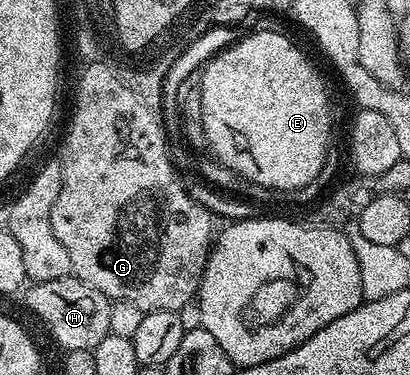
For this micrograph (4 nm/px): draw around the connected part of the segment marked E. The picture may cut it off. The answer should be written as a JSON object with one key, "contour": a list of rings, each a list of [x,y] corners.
{"contour":[[[253,30],[252,35],[245,39],[237,41],[233,47],[228,47],[224,52],[216,53],[208,59],[203,68],[201,77],[201,121],[205,129],[207,146],[212,146],[211,153],[214,159],[223,167],[228,167],[234,174],[248,180],[251,183],[257,183],[258,186],[264,186],[275,193],[289,193],[302,186],[308,186],[319,175],[323,163],[327,159],[327,153],[330,146],[328,138],[332,135],[332,115],[328,112],[328,91],[324,88],[324,83],[320,80],[318,72],[312,68],[312,63],[287,39],[284,31],[280,32],[262,32]]]}

